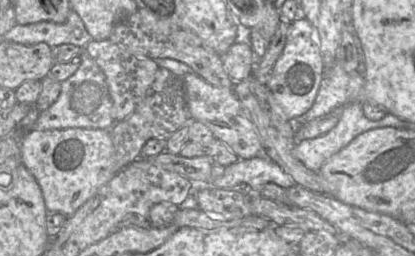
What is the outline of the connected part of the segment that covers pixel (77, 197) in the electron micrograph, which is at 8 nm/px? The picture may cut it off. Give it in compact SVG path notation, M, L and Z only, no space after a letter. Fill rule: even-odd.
M31 130L21 141L22 165L37 180L49 213L73 215L120 170L110 130Z

